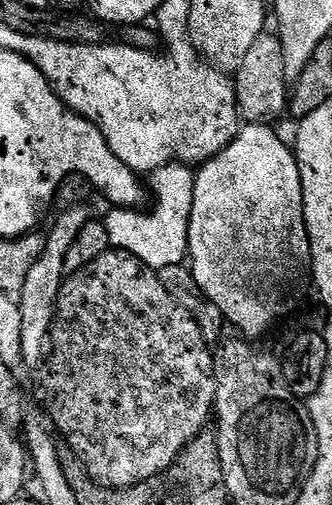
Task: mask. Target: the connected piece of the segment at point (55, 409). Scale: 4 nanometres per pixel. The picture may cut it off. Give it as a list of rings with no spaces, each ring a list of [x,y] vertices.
[[[111,250],[100,254],[96,262],[84,266],[75,276],[63,283],[58,295],[58,309],[54,312],[52,343],[48,348],[48,359],[45,361],[46,377],[42,380],[42,388],[46,391],[46,408],[50,411],[49,423],[58,427],[57,435],[63,436],[65,447],[71,448],[76,458],[101,488],[131,488],[153,476],[162,476],[186,449],[189,440],[197,438],[199,432],[207,427],[206,419],[211,419],[216,398],[216,382],[214,381],[214,352],[206,343],[204,334],[200,334],[200,326],[196,326],[196,318],[160,286],[157,271],[133,256],[132,253]]]

